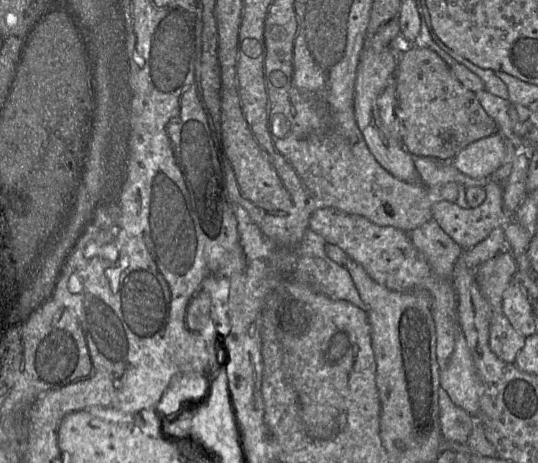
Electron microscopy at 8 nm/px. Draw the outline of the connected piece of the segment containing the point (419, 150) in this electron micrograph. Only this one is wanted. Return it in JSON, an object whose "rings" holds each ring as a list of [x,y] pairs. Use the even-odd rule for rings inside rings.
{"rings":[[[423,45],[404,47],[397,54],[395,85],[402,124],[401,143],[414,158],[430,157],[439,161],[452,161],[469,144],[498,134],[497,124],[483,109],[475,93],[456,78],[450,66],[440,56]]]}

